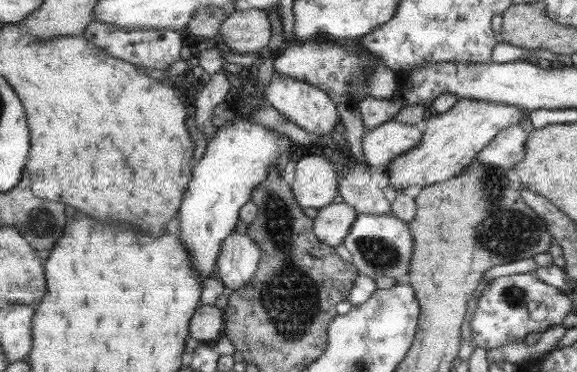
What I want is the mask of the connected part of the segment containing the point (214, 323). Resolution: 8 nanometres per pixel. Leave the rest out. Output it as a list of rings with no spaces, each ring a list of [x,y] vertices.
[[[214,304],[201,305],[191,318],[190,336],[202,343],[216,343],[224,335],[225,311]]]

